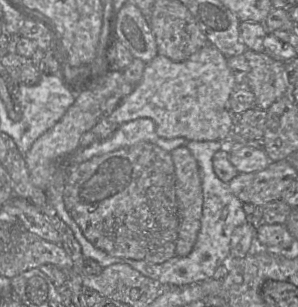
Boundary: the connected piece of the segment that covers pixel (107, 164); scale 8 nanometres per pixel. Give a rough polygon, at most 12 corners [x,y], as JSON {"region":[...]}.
{"region":[[149,142],[70,170],[65,208],[111,256],[176,256],[170,152]]}

